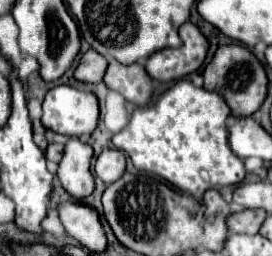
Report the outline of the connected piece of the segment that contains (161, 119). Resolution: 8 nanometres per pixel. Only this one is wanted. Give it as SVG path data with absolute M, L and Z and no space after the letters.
M178 80L154 106L136 108L130 124L114 134L112 142L130 156L138 170L154 172L200 200L208 188L236 186L246 178L244 162L232 152L228 142L228 114L230 108L218 94L196 88L190 80Z

